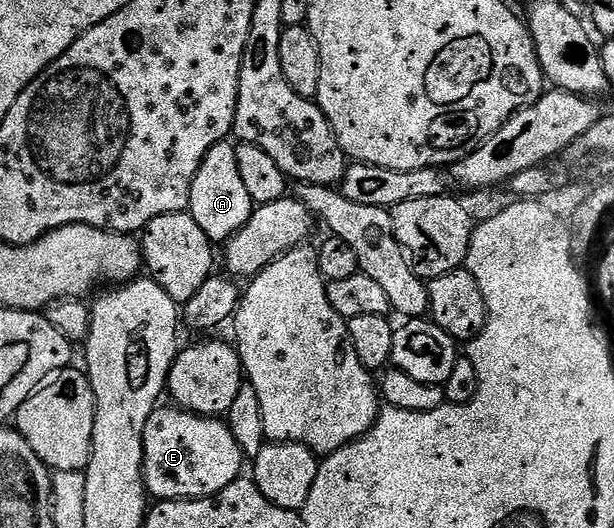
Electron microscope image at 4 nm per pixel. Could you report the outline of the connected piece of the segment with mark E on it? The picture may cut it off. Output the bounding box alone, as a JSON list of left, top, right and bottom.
[142,408,243,501]

